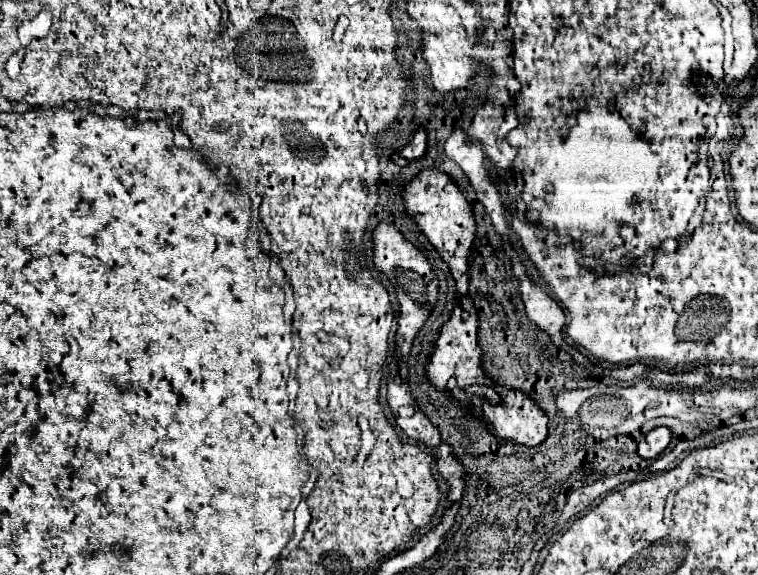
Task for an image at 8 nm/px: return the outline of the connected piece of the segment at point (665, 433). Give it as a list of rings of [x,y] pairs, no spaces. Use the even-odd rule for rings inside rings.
[[[658,426],[652,432],[646,434],[646,438],[638,444],[638,454],[642,458],[656,458],[664,452],[664,448],[670,444],[672,440],[672,430],[666,426]]]

